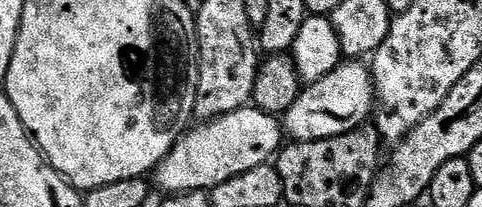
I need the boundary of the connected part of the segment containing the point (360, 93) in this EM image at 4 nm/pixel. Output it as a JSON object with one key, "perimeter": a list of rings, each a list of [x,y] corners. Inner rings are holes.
{"perimeter":[[[358,58],[342,62],[322,80],[309,85],[299,95],[289,112],[285,113],[285,127],[294,134],[295,141],[313,141],[336,138],[359,131],[366,119],[371,119],[370,111],[376,108],[375,77],[373,71],[362,65]]]}

